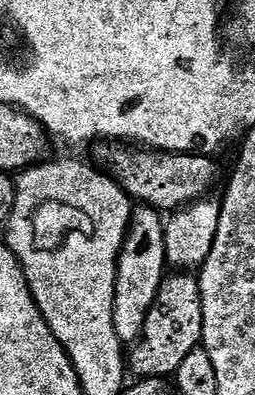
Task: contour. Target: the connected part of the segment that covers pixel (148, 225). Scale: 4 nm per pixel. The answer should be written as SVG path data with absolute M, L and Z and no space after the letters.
M148 205L134 206L133 215L129 218L129 228L125 230L125 240L117 258L117 276L115 277L115 301L113 302L113 328L122 344L132 345L141 338L143 325L147 321L147 313L151 313L151 305L155 305L155 297L162 283L167 278L165 261L165 219L162 212Z

